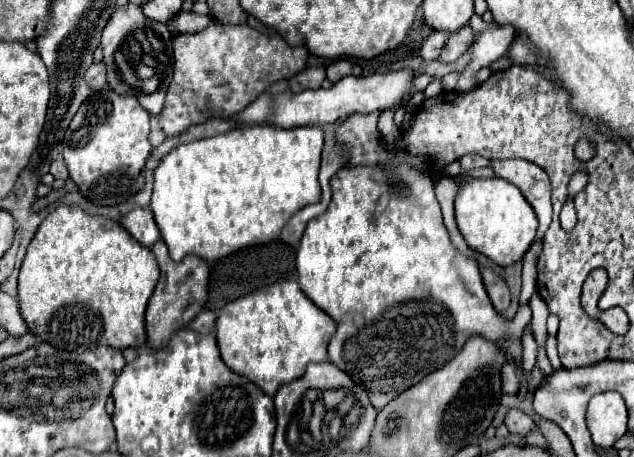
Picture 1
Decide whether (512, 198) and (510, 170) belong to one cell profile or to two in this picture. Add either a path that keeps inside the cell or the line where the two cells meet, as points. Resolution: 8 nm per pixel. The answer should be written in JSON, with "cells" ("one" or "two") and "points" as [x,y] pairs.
{"cells":"two","points":[[496,176],[516,185],[526,198],[526,201],[534,208],[539,221],[537,238]]}

